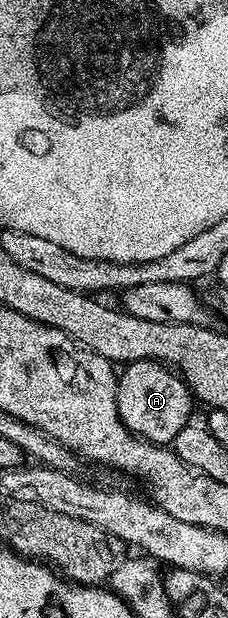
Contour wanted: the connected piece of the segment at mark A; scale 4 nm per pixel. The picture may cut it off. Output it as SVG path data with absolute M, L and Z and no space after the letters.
M143 359L127 364L116 380L116 400L120 419L128 430L149 443L170 445L193 418L194 396L184 384L184 376L164 363Z

